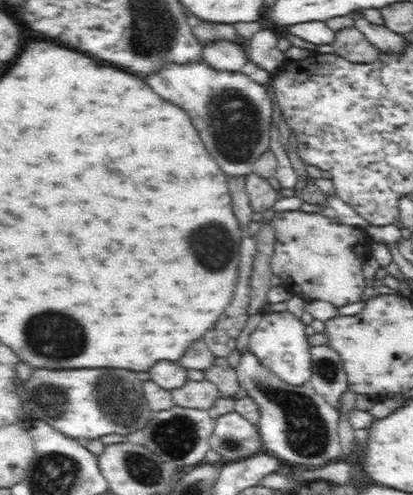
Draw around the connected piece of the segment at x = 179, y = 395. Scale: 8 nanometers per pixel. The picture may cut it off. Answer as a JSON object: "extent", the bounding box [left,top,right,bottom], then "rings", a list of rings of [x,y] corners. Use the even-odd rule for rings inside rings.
{"extent":[169,379,220,410],"rings":[[[187,379],[181,387],[169,389],[173,402],[179,407],[191,407],[195,409],[208,410],[214,401],[220,397],[218,387],[215,383],[207,380]]]}

